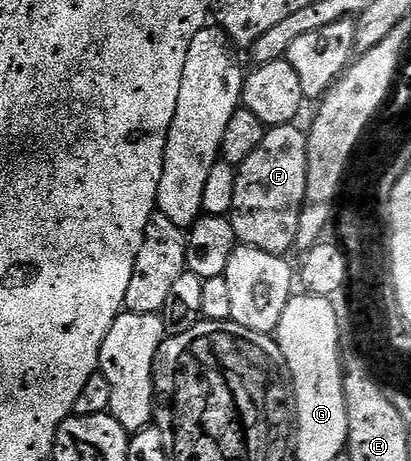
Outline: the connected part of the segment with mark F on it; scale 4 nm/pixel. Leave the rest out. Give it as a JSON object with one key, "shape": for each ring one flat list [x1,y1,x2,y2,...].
{"shape":[[296,123,284,124,266,131,259,150,251,154,237,168,235,182,235,202,231,219,233,229,241,244,250,244,252,248,267,250,267,254,285,256,297,244,297,227,301,217,301,207,307,194,307,158,309,157,309,138,304,131,297,129]]}

